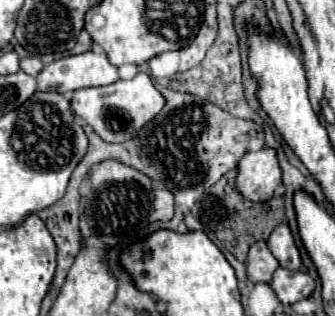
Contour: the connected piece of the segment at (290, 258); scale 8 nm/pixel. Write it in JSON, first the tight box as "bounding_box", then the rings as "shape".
{"bounding_box":[268,223,302,269],"shape":[[[286,223],[278,225],[272,235],[268,237],[268,247],[270,251],[274,253],[274,257],[278,259],[280,267],[286,267],[286,269],[300,269],[302,265],[302,257],[300,257],[300,251],[294,243],[294,237],[292,237],[292,231]]]}

